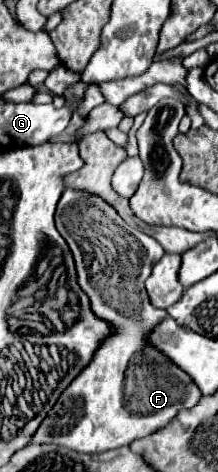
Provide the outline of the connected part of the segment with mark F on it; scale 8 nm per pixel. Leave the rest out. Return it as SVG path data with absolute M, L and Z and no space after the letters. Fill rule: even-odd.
M63 191L55 211L55 225L71 247L79 285L89 295L95 315L113 321L115 335L105 339L91 365L61 393L31 443L51 443L95 455L125 447L165 427L179 409L193 407L201 399L201 391L189 375L145 343L145 335L153 325L167 317L167 311L149 303L143 285L153 265L163 257L163 247L153 237L129 227L103 199L85 195L85 191Z

